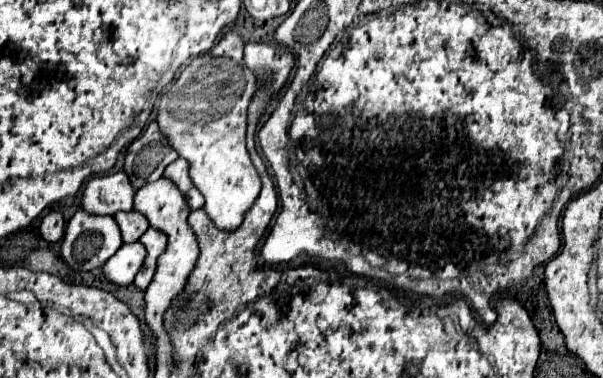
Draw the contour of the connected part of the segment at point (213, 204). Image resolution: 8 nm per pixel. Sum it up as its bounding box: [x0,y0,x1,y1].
[156,27,270,232]

